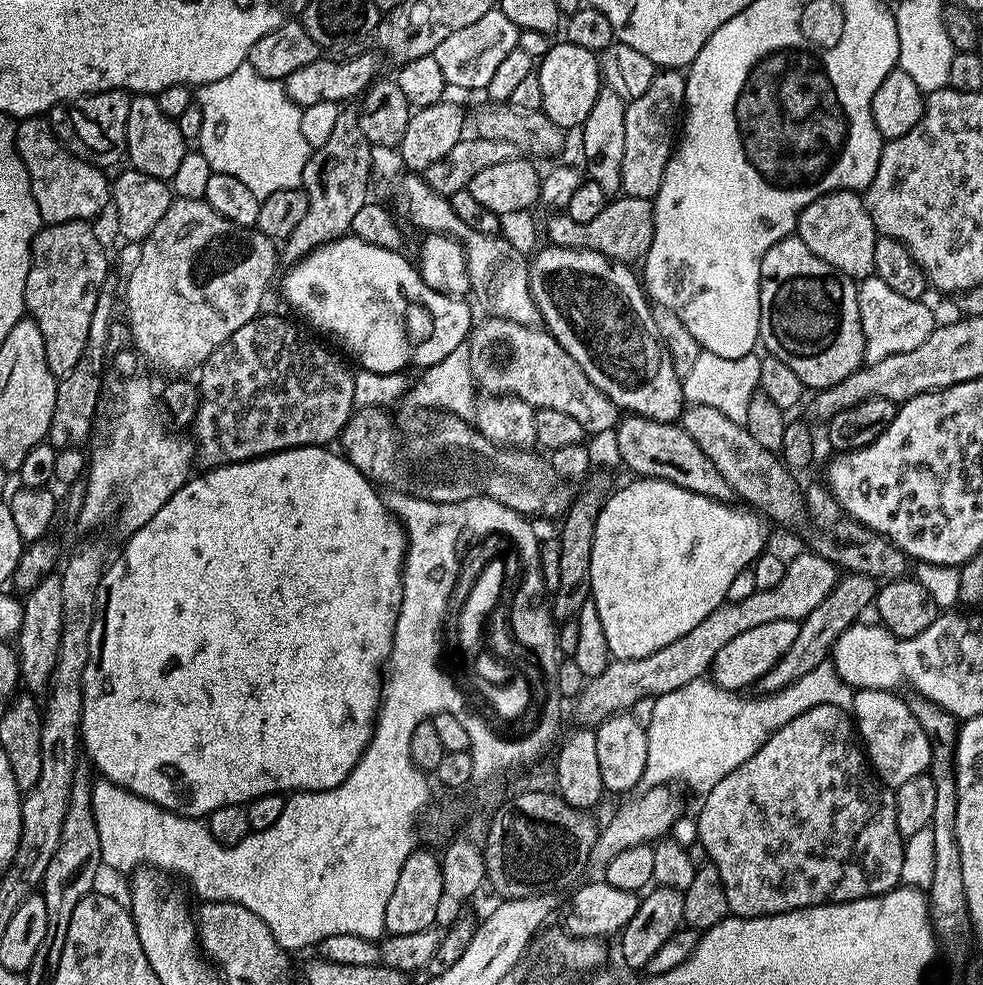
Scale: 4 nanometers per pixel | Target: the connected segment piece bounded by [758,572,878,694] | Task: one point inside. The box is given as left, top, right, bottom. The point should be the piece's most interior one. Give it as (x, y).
(853, 593)

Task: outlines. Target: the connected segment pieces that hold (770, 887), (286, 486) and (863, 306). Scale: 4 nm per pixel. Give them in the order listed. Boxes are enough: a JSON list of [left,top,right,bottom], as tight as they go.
[[695,704,904,916],[80,447,406,818],[856,275,938,364]]

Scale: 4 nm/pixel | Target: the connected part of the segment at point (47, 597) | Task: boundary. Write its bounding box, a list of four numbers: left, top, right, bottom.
[18,575,62,694]

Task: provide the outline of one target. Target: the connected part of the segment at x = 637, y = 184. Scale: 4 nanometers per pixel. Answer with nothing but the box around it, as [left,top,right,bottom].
[622,70,686,200]

